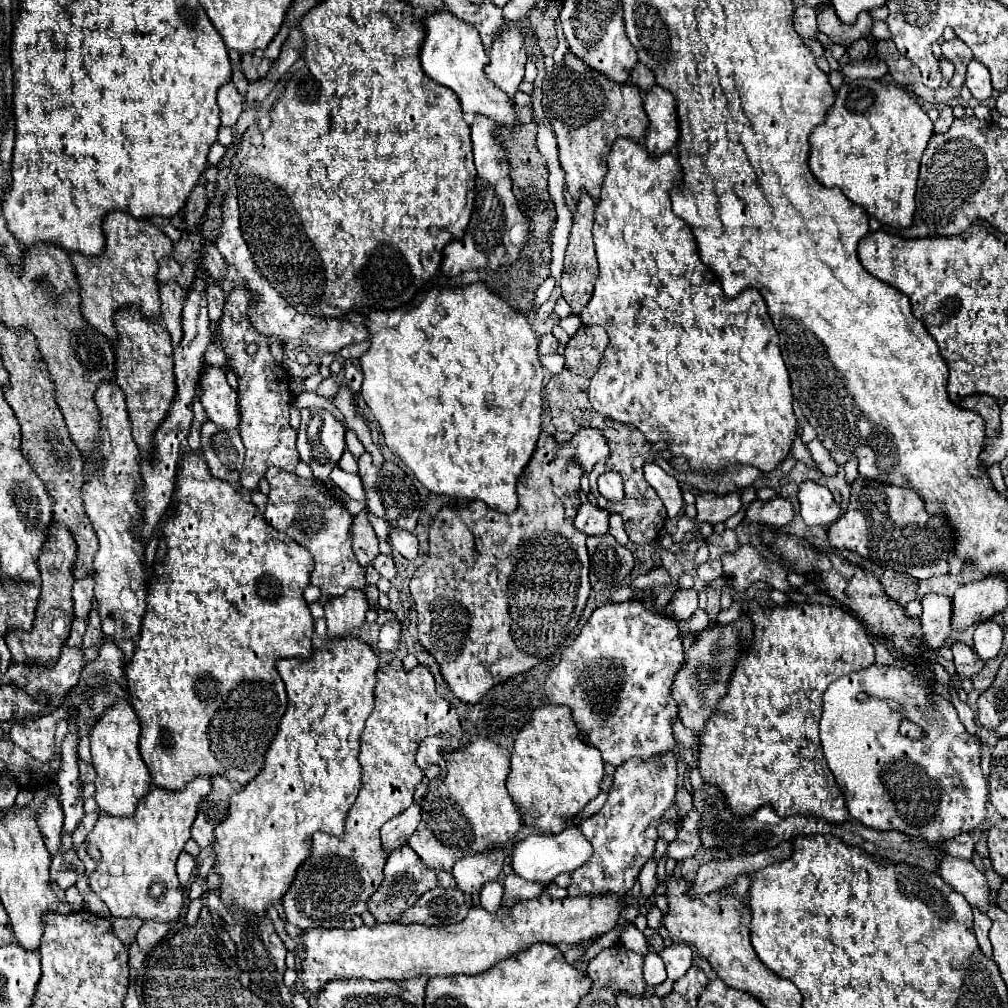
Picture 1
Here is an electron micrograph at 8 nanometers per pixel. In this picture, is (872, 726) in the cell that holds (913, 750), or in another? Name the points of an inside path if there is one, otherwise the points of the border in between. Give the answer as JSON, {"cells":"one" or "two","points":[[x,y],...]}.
{"cells":"one","points":[[909,748],[896,745],[888,727]]}

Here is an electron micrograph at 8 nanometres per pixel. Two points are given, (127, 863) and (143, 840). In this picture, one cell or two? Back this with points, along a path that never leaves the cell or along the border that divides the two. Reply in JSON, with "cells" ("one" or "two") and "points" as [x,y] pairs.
{"cells":"one","points":[[133,852]]}

